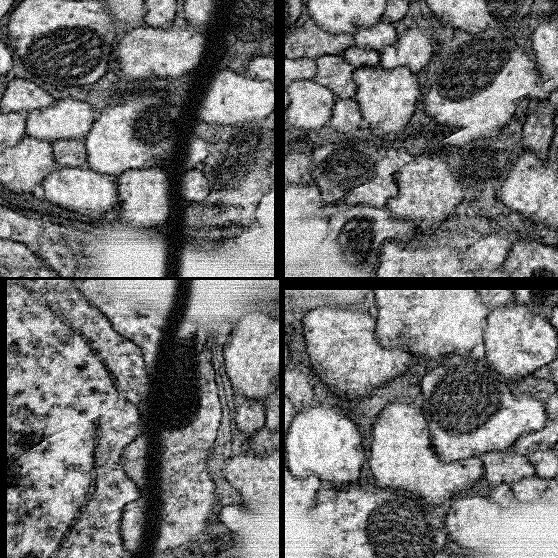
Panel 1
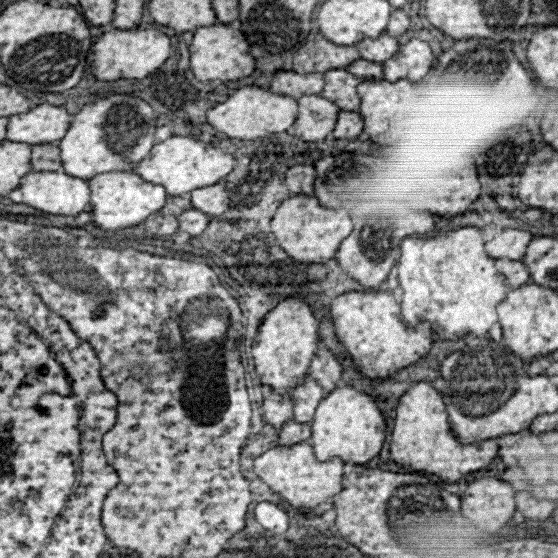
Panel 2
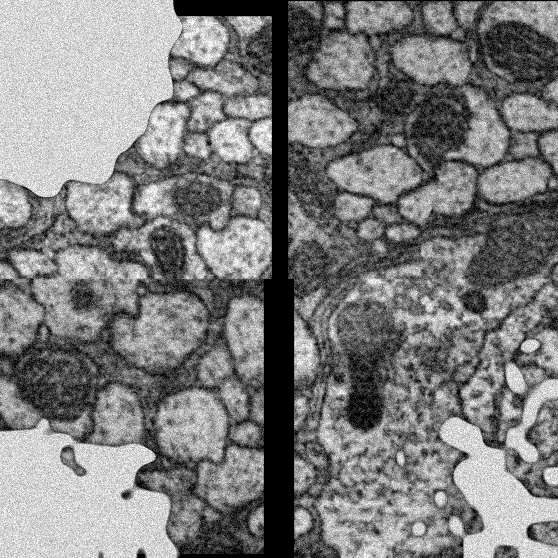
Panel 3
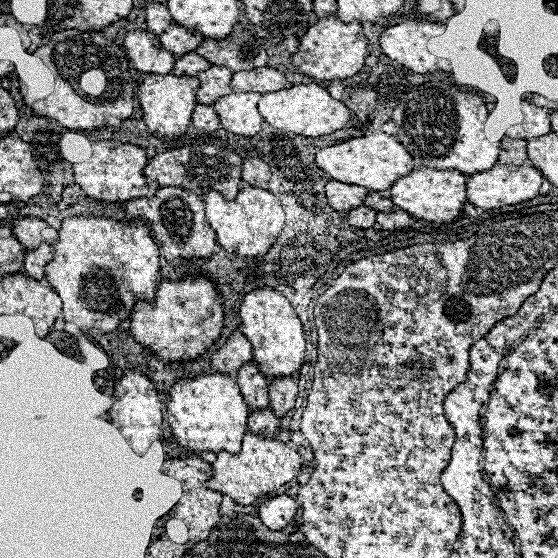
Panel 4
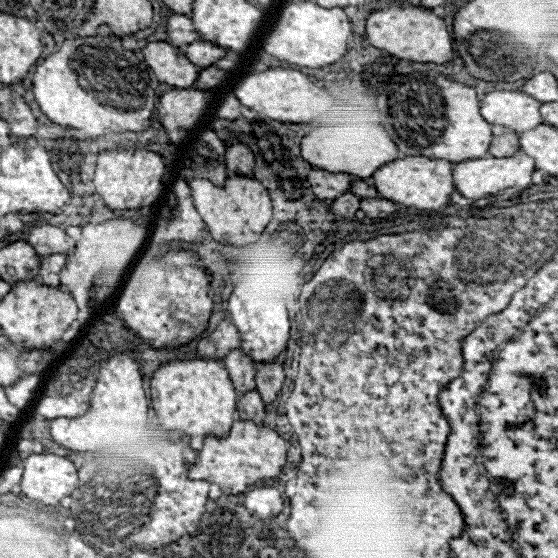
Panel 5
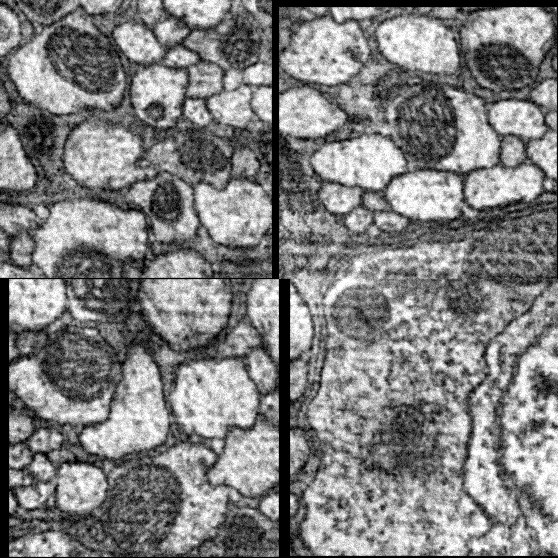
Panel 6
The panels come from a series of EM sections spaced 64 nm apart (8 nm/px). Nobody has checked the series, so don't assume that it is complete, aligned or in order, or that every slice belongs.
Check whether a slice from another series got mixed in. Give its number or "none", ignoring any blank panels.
none

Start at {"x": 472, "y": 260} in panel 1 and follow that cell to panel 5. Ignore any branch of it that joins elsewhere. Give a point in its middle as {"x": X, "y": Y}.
{"x": 47, "y": 239}

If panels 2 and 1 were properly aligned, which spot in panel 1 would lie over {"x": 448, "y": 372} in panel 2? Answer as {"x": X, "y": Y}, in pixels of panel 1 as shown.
{"x": 429, "y": 387}

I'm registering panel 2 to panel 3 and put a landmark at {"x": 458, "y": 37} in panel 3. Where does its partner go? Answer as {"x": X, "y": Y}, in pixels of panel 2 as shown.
{"x": 106, "y": 27}

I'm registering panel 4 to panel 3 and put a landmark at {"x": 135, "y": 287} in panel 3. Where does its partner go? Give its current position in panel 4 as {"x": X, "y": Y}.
{"x": 153, "y": 282}

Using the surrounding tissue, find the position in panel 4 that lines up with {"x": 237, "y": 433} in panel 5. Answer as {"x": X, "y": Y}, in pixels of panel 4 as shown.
{"x": 249, "y": 441}

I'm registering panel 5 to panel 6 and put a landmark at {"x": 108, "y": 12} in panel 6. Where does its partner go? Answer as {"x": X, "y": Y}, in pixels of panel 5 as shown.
{"x": 136, "y": 27}

